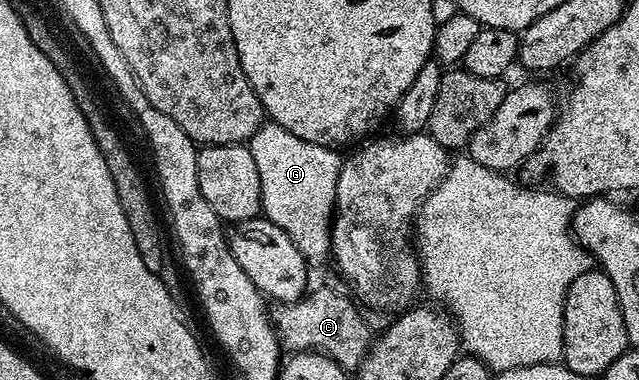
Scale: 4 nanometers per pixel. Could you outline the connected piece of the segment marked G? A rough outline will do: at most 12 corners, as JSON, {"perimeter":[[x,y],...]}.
{"perimeter":[[266,122],[261,210],[310,269],[331,256],[343,156]]}

